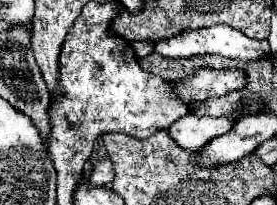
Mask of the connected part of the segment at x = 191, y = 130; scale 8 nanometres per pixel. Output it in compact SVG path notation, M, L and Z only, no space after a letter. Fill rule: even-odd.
M187 114L183 118L179 118L173 126L175 126L175 140L179 144L187 142L187 150L195 152L201 146L205 146L211 138L225 134L233 128L233 120L227 118L211 118L211 116L193 116Z

